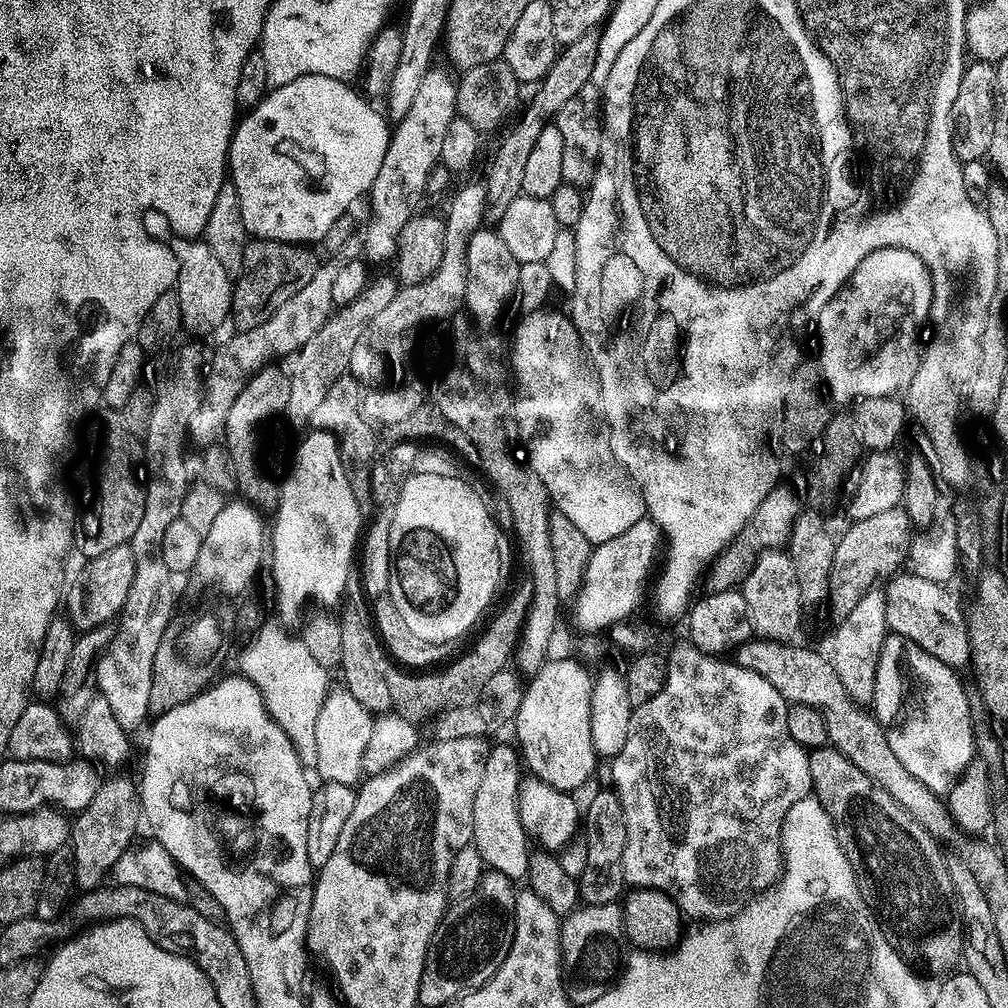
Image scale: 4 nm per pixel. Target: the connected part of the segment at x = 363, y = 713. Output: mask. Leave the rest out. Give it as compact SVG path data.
M343 686L329 687L322 708L318 710L318 722L314 725L314 734L318 746L318 762L314 772L324 782L355 785L362 776L362 750L370 738L373 713L350 690Z

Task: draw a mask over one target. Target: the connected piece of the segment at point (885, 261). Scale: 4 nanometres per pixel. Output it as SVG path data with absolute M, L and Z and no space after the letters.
M875 248L871 254L862 258L860 265L849 276L846 286L841 288L839 292L836 292L833 297L828 298L818 308L818 314L820 314L820 317L816 320L816 328L820 331L818 361L827 391L829 393L832 391L840 400L856 402L863 397L870 396L895 397L897 394L907 390L922 359L922 344L920 348L920 340L916 335L920 332L920 323L925 323L928 320L928 312L931 309L932 283L930 282L930 274L928 273L928 268L922 262L922 258L918 258L918 254L914 254L909 248Z

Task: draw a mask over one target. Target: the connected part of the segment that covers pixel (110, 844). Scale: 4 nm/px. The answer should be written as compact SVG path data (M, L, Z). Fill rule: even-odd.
M124 776L103 779L88 807L75 818L77 820L70 828L70 845L75 855L75 887L80 890L101 887L114 862L137 837L136 830L142 822L137 783Z

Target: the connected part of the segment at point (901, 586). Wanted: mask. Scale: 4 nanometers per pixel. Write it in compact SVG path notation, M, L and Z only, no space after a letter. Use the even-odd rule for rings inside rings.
M915 574L907 575L893 575L887 581L887 584L889 583L888 589L884 588L882 592L889 633L914 641L918 646L922 646L922 650L926 650L926 654L934 654L934 658L938 658L938 662L949 664L951 668L957 670L963 669L963 664L965 667L971 661L972 651L970 650L970 642L968 641L968 624L962 604L959 604L947 592L949 589L945 585L936 584L933 580L927 580Z

